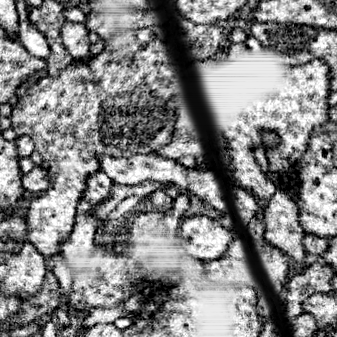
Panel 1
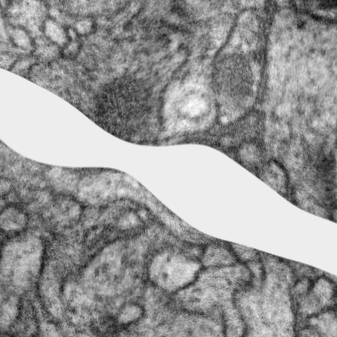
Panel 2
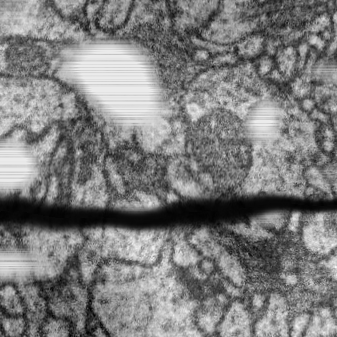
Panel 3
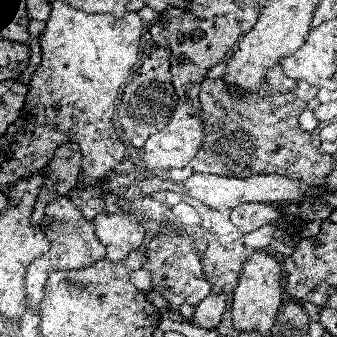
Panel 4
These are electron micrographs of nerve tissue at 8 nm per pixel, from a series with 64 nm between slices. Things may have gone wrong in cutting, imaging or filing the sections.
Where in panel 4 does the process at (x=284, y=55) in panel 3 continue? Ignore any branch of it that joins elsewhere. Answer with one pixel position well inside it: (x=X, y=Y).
(x=324, y=113)

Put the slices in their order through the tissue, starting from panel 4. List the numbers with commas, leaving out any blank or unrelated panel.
4, 2, 1, 3

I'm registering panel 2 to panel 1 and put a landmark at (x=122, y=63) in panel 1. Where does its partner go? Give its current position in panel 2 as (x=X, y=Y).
(x=103, y=56)

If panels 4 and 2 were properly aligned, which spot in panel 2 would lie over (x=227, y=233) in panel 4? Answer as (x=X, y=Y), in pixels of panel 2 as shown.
(x=73, y=230)

